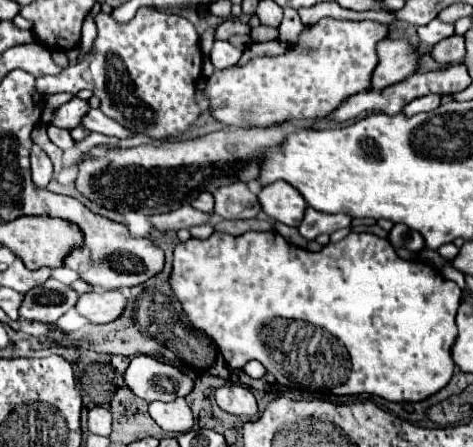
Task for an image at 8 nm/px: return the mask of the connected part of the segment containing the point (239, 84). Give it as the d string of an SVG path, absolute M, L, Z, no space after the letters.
M320 19L304 27L296 43L278 57L254 57L246 65L214 71L198 101L206 101L210 115L234 129L272 127L292 119L320 121L356 93L372 91L372 73L378 65L376 43L388 37L388 25L378 21Z

